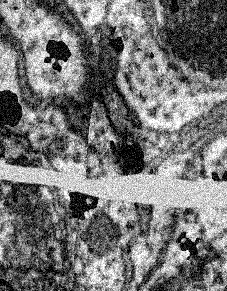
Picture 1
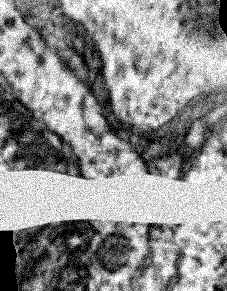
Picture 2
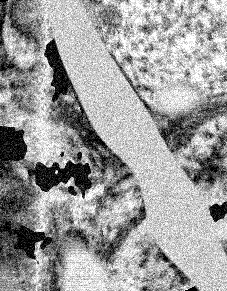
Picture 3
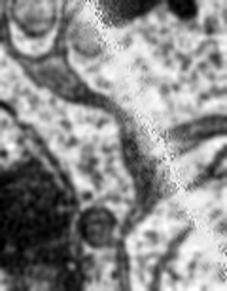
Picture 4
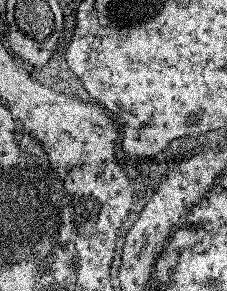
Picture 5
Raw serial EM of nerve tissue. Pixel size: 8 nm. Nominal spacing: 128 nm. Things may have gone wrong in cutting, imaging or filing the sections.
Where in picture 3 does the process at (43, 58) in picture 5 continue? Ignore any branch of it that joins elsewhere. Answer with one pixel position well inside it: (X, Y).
(26, 55)

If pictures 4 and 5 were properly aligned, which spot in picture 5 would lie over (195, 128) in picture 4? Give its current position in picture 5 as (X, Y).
(200, 137)

